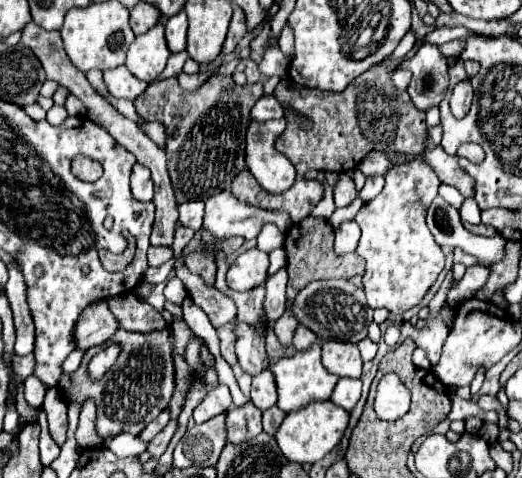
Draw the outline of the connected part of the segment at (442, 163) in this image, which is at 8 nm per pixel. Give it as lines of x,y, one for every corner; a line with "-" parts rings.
434,147
434,149
426,149
418,157
424,159
434,169
434,173
442,183
458,187
458,191
464,197
474,195
474,179
470,179
470,175
462,171
462,167
458,165
458,155
448,155
442,147

